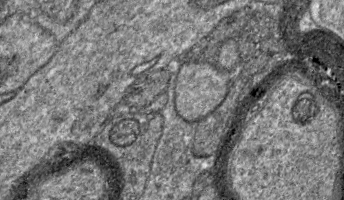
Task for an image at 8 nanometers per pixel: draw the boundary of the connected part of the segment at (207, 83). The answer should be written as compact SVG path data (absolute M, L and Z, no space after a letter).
M181 60L175 67L167 68L175 73L175 109L178 115L185 121L196 123L212 113L225 99L228 89L234 79L234 72L226 71L217 67L215 63L203 61L183 61Z

